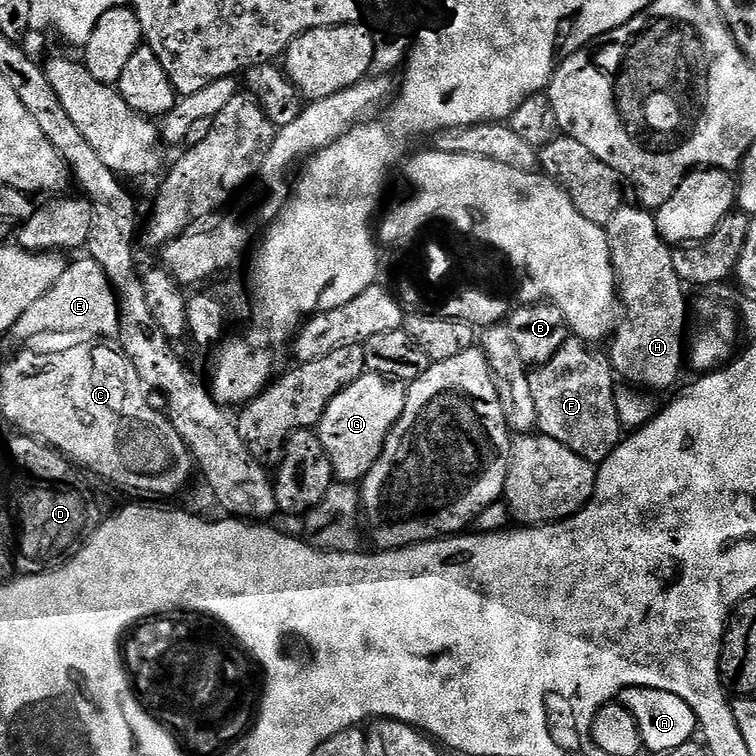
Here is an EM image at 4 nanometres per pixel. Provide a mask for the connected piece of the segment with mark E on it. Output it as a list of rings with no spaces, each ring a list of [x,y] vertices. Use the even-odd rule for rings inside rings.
[[[83,258],[84,260],[72,260],[68,268],[62,274],[62,278],[58,278],[58,282],[54,282],[54,286],[50,286],[50,290],[46,290],[46,294],[42,298],[38,298],[38,302],[34,302],[34,306],[30,306],[30,310],[26,310],[26,314],[22,314],[22,318],[18,318],[18,322],[14,322],[10,336],[16,339],[18,343],[24,344],[27,340],[36,340],[39,336],[44,336],[47,332],[85,332],[88,338],[116,338],[120,335],[120,303],[116,301],[116,291],[113,290],[111,282],[102,266],[98,266],[98,262],[94,262],[91,258]]]

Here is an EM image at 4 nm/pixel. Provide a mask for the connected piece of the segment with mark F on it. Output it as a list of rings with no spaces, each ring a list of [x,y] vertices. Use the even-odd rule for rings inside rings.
[[[572,336],[544,364],[537,365],[530,373],[530,390],[533,391],[534,406],[537,407],[537,429],[541,435],[554,438],[570,450],[574,450],[586,461],[599,464],[611,456],[624,434],[618,418],[616,400],[616,375],[607,353],[602,354],[587,341]]]

